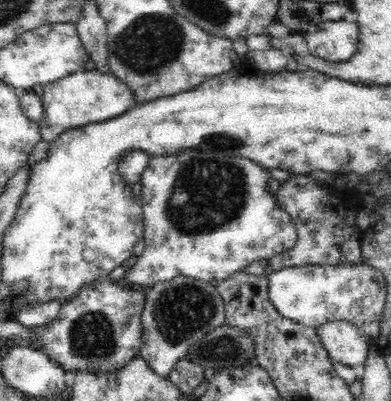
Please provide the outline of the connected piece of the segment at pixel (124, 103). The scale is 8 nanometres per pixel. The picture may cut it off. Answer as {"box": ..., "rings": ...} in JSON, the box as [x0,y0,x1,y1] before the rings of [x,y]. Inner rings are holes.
{"box":[39,70,137,142],"rings":[[[83,70],[70,74],[60,81],[43,86],[43,116],[39,124],[39,134],[46,142],[52,142],[59,134],[70,129],[86,126],[94,122],[105,122],[130,111],[137,106],[134,91],[129,84],[112,74],[103,74],[99,70]]]}

